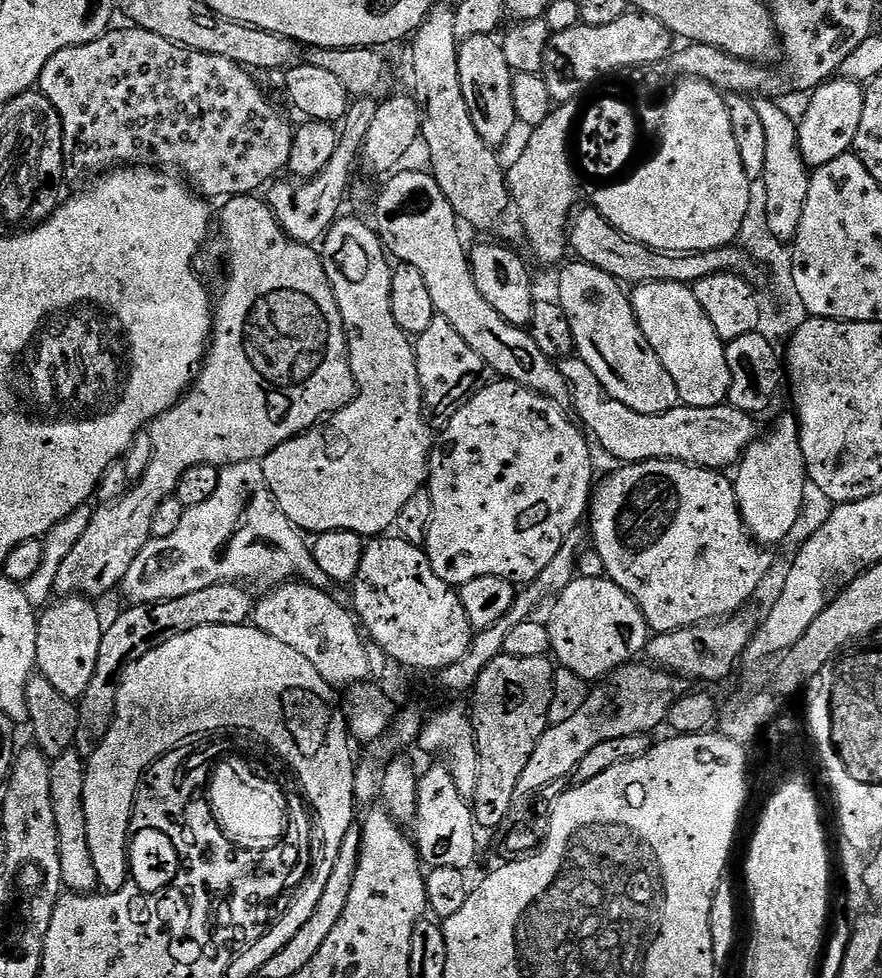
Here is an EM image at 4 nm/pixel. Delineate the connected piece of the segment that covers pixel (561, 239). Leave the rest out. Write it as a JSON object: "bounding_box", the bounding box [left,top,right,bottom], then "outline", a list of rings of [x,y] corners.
{"bounding_box":[506,102,578,265],"outline":[[[572,102],[553,107],[546,122],[532,129],[532,137],[522,158],[506,172],[508,195],[514,201],[514,212],[520,221],[523,239],[528,239],[533,254],[544,264],[559,265],[565,259],[564,252],[569,251],[570,221],[578,208],[578,181],[570,155],[570,137],[576,124],[576,109],[577,105]]]}

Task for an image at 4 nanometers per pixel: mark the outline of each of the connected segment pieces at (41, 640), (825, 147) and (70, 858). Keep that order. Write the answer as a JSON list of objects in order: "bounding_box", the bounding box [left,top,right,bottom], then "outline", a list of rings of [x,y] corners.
[{"bounding_box":[36,594,106,702],"outline":[[[64,594],[53,599],[39,613],[36,622],[36,668],[39,675],[44,676],[46,682],[51,682],[58,694],[73,702],[86,694],[86,686],[94,675],[94,666],[98,666],[98,649],[102,646],[102,634],[106,627],[105,621],[100,621],[99,610],[92,604],[95,603],[83,594]]]},{"bounding_box":[798,78,865,170],"outline":[[[843,78],[827,80],[825,84],[821,84],[811,93],[812,101],[809,102],[804,117],[799,117],[798,120],[798,138],[800,139],[802,158],[808,163],[809,169],[815,170],[826,166],[826,162],[834,162],[834,158],[847,156],[853,151],[858,134],[858,122],[862,122],[864,93],[865,89],[861,85],[855,84],[853,80]]]},{"bounding_box":[50,750,98,894],"outline":[[[75,750],[62,754],[50,764],[50,802],[58,830],[58,854],[62,862],[63,887],[76,894],[91,893],[98,884],[94,870],[94,858],[90,854],[90,842],[86,834],[85,771],[85,757]]]}]

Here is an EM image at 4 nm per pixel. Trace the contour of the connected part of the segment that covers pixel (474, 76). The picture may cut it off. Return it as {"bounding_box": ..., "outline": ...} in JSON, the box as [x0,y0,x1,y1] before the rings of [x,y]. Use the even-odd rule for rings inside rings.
{"bounding_box":[458,36,517,146],"outline":[[[492,36],[467,37],[460,46],[458,74],[462,78],[462,98],[466,98],[474,130],[478,130],[478,134],[482,134],[482,138],[488,144],[493,146],[503,144],[517,118],[512,89],[514,73],[506,62],[501,41]]]}

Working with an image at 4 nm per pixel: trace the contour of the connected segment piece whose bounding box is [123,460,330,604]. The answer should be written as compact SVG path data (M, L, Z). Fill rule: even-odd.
M247 460L241 464L229 464L221 471L218 490L214 490L214 494L206 498L202 506L187 509L174 534L149 540L147 546L134 558L123 587L128 588L132 604L153 604L159 600L182 598L182 594L194 594L194 590L206 590L206 586L215 584L248 582L244 580L288 582L293 578L299 578L305 584L313 584L316 588L327 589L330 584L326 574L322 574L322 570L318 570L314 562L309 541L276 505L264 477L263 463Z

